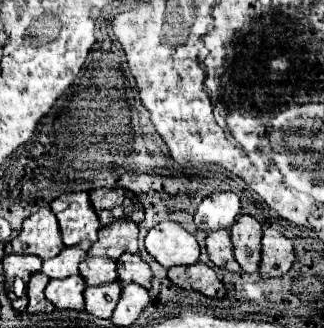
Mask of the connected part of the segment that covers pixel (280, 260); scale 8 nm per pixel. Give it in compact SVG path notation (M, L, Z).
M266 229L262 237L262 259L260 275L262 277L282 277L294 265L294 245L288 237L274 229Z

